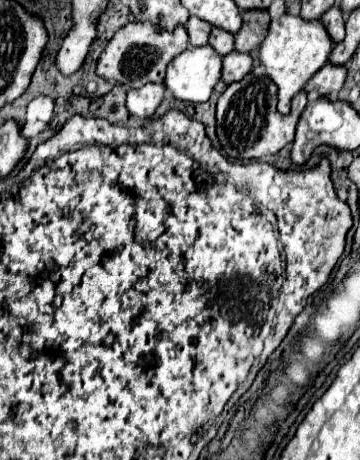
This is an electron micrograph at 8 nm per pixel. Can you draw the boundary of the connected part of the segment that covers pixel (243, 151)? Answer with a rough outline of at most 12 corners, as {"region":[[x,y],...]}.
{"region":[[249,72],[217,102],[231,158],[259,160],[295,138],[307,92],[277,112],[277,86]]}

